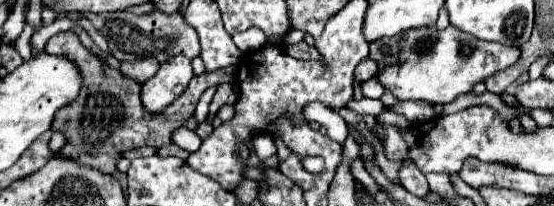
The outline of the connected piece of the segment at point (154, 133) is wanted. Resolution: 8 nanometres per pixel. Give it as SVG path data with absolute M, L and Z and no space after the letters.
M61 32L49 38L45 46L45 54L57 54L73 60L77 68L81 70L81 94L77 96L77 102L71 102L65 106L65 110L57 110L57 118L53 120L53 128L67 134L69 144L61 150L63 156L77 160L81 164L89 164L99 168L101 172L113 174L115 162L121 158L119 152L141 148L141 146L153 146L161 148L171 144L171 134L179 126L183 126L185 120L189 120L195 112L195 106L201 98L201 94L215 84L233 82L237 76L235 66L225 66L225 70L213 70L213 74L201 74L193 76L187 90L165 110L165 114L151 116L141 106L141 86L129 78L125 78L119 70L111 66L103 66L77 38L75 32Z

